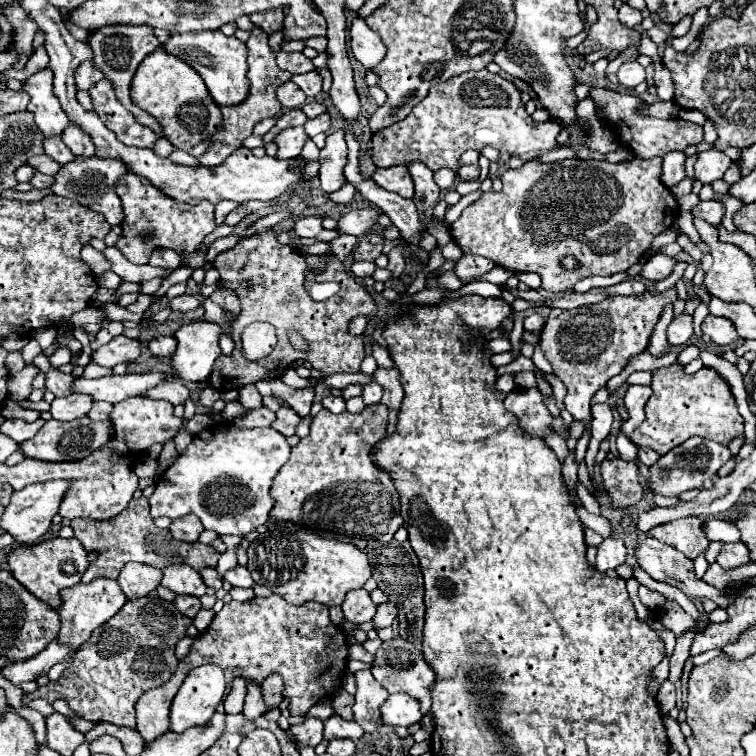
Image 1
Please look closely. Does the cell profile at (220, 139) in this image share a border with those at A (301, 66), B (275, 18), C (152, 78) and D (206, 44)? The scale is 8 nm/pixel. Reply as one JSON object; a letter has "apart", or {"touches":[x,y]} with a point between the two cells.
{"A":{"touches":[279,67]},"B":{"touches":[262,30]},"C":{"touches":[213,133]},"D":{"touches":[247,79]}}

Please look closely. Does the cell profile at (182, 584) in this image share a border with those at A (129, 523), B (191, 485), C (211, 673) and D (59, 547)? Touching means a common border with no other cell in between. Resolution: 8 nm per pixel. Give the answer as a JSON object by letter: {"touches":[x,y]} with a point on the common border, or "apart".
{"A":{"touches":[182,564]},"B":"apart","C":"apart","D":"apart"}

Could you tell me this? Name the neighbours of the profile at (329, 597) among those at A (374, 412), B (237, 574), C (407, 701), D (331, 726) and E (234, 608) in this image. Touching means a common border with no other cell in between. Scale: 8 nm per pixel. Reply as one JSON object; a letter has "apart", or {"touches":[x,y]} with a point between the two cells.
{"A":{"touches":[310,530]},"B":{"touches":[250,574]},"C":"apart","D":"apart","E":{"touches":[299,605]}}

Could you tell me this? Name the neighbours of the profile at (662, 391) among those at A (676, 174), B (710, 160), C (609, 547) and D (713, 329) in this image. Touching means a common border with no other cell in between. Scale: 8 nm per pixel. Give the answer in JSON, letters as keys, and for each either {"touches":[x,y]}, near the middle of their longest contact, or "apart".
{"A":"apart","B":"apart","C":"apart","D":"apart"}

